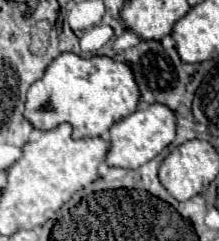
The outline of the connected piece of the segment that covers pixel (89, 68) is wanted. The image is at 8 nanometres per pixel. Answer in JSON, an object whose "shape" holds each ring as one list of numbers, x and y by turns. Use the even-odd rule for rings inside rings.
{"shape":[[63,52,47,66,45,76,29,88,25,102,25,118,39,130,53,130,59,124,69,122,73,126,73,138,95,138,95,136,105,136,113,126,113,122,133,114,139,106,139,100,141,100,141,92,127,62,117,62,109,56,81,58,73,52]]}

